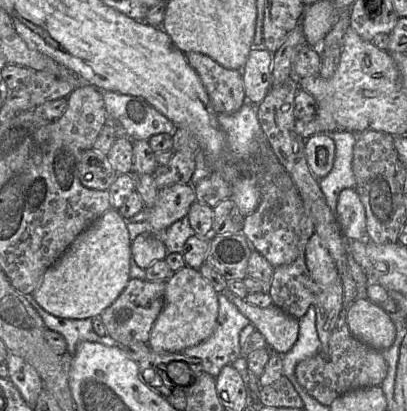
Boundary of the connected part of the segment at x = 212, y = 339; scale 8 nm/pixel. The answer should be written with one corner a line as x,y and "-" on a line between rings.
218,294
218,303
217,323
212,335
181,352
186,357
201,359
203,371
215,378
224,366
244,356
240,347
240,332
250,323
225,294

